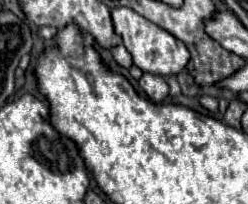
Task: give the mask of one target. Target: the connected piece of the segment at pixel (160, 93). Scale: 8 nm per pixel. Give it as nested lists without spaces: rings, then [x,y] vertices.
[[[144,73],[140,79],[138,79],[138,85],[140,89],[156,103],[164,101],[168,97],[168,83],[164,77],[160,75],[152,75],[152,73]]]

